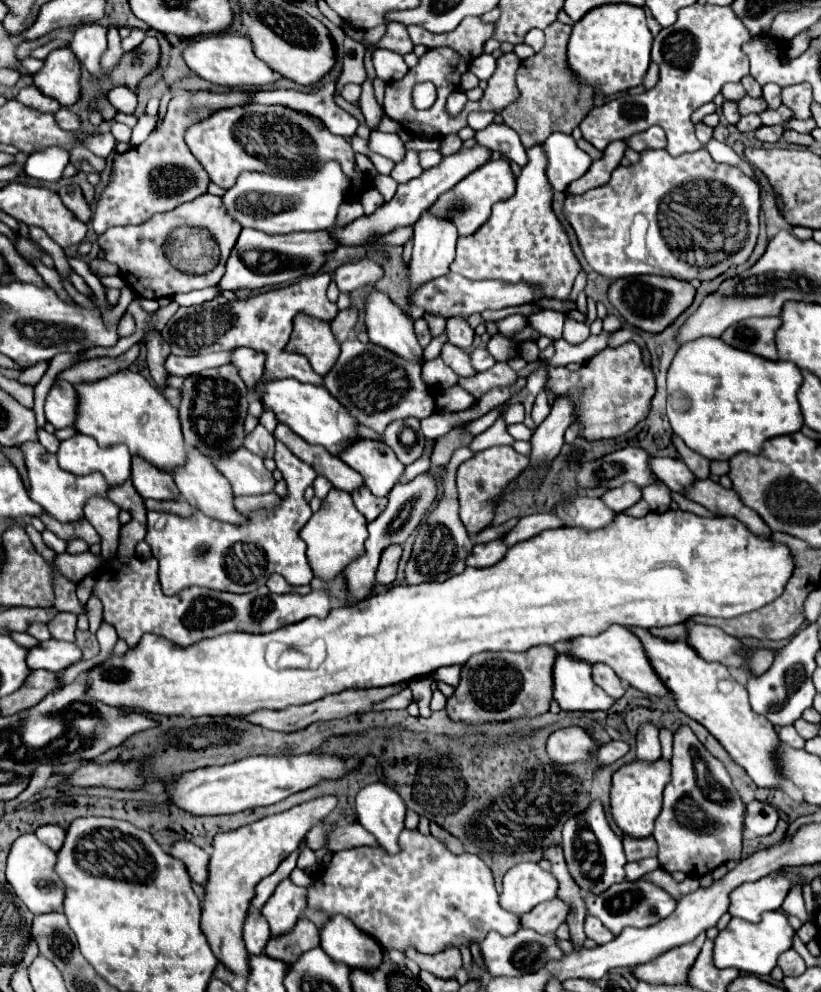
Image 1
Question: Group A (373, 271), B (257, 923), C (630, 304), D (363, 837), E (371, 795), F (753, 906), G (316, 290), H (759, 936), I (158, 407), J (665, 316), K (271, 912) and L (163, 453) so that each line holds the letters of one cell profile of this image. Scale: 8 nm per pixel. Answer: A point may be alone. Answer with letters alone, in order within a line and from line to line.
A
B
C J
D
E
F
G
H
I L
K

